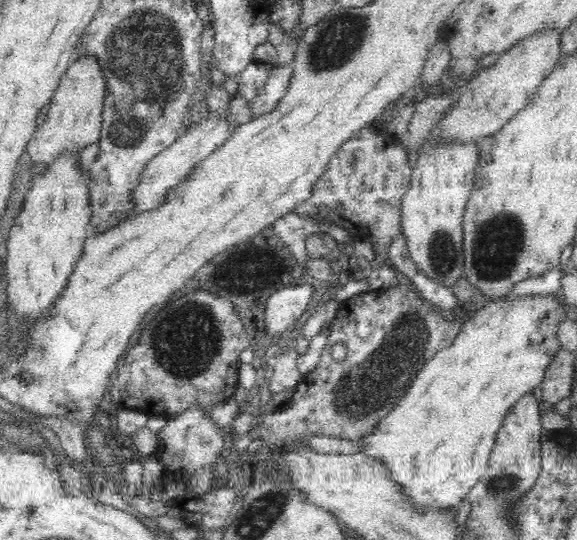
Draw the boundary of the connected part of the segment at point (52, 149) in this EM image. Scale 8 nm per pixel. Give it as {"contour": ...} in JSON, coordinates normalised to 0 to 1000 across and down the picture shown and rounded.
{"contour":[[[146,96],[121,119],[104,146],[78,226],[57,246],[43,276],[55,300],[80,302],[111,274],[142,272],[173,259],[180,235],[179,207],[187,178],[187,144],[166,96]]]}

